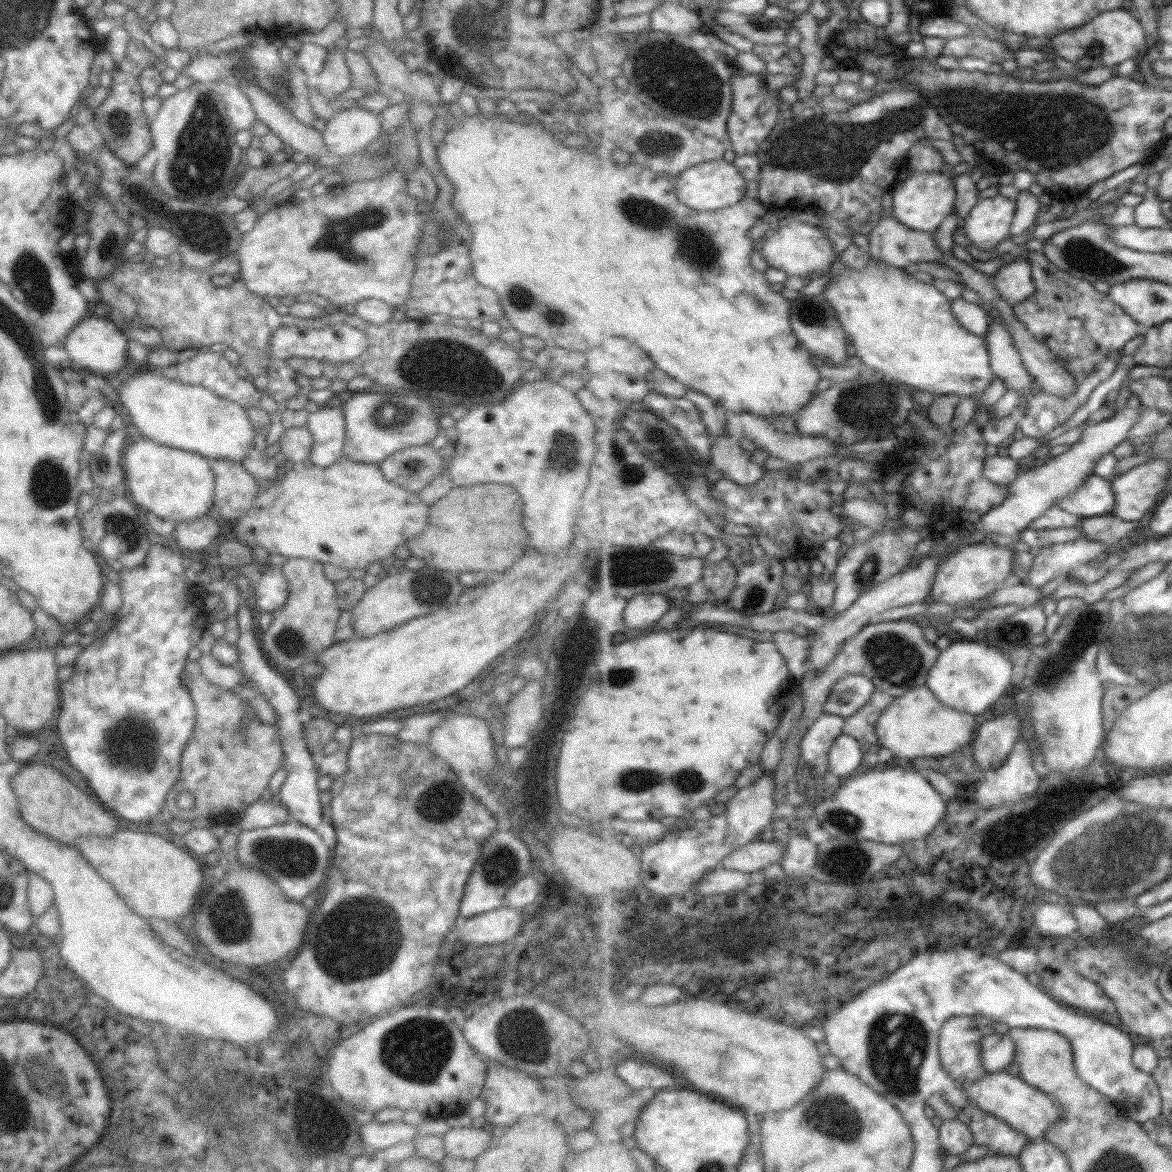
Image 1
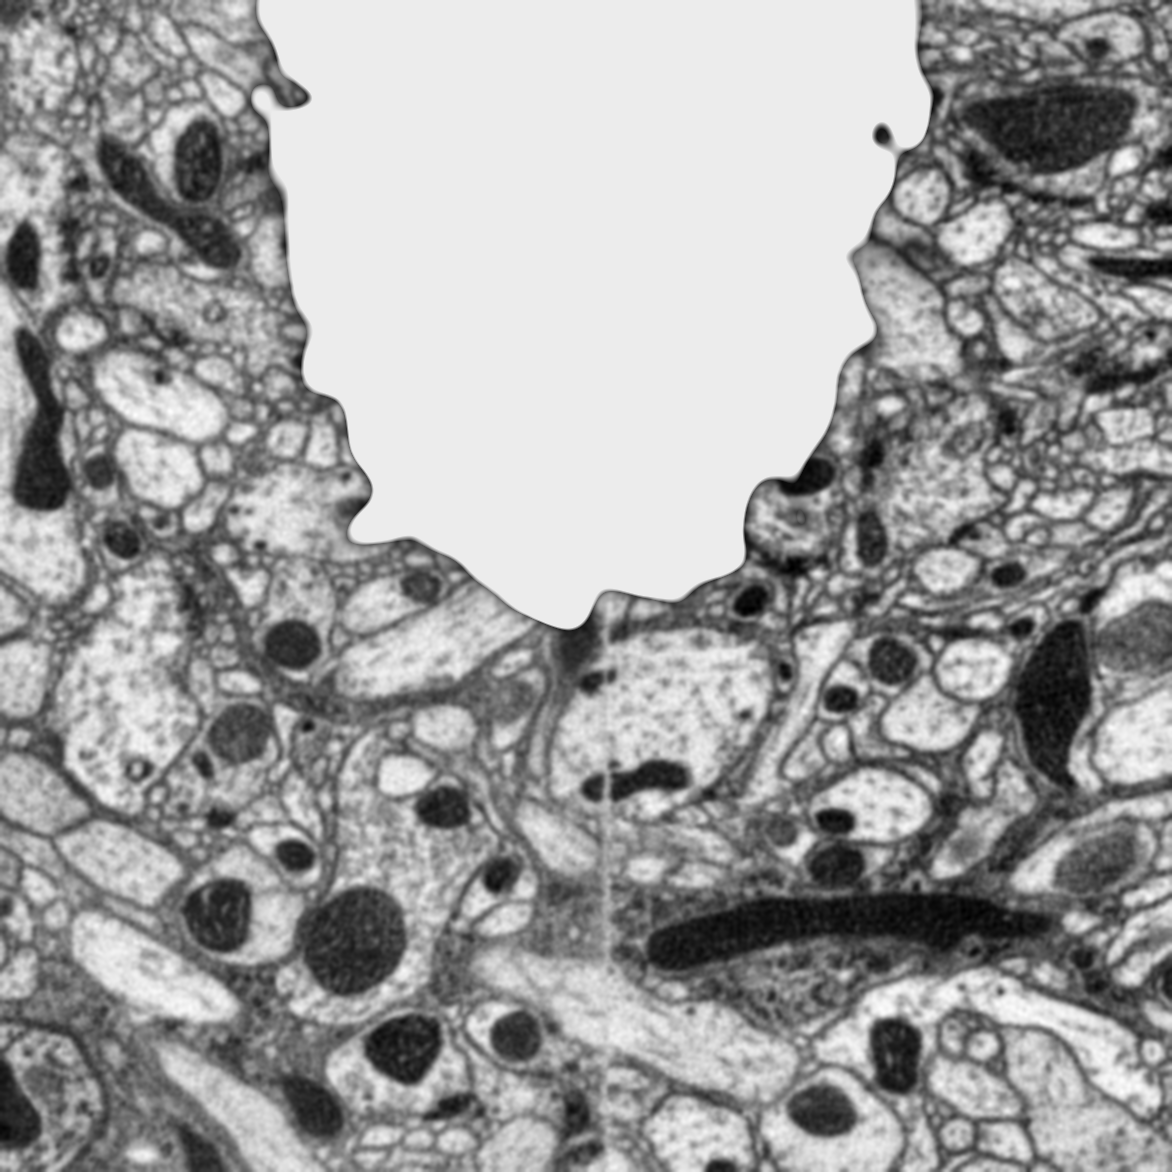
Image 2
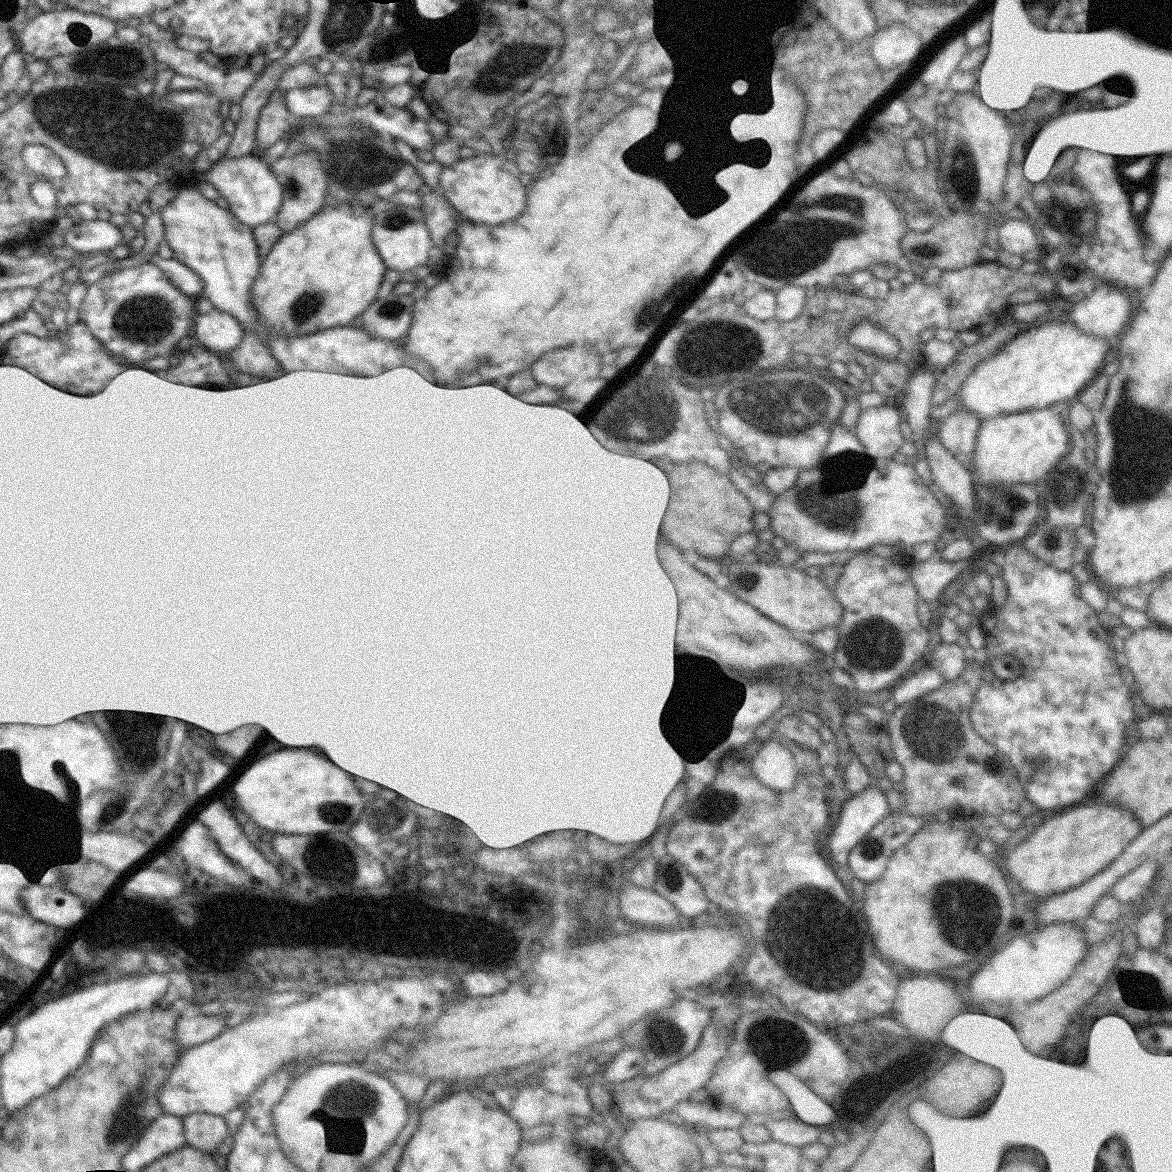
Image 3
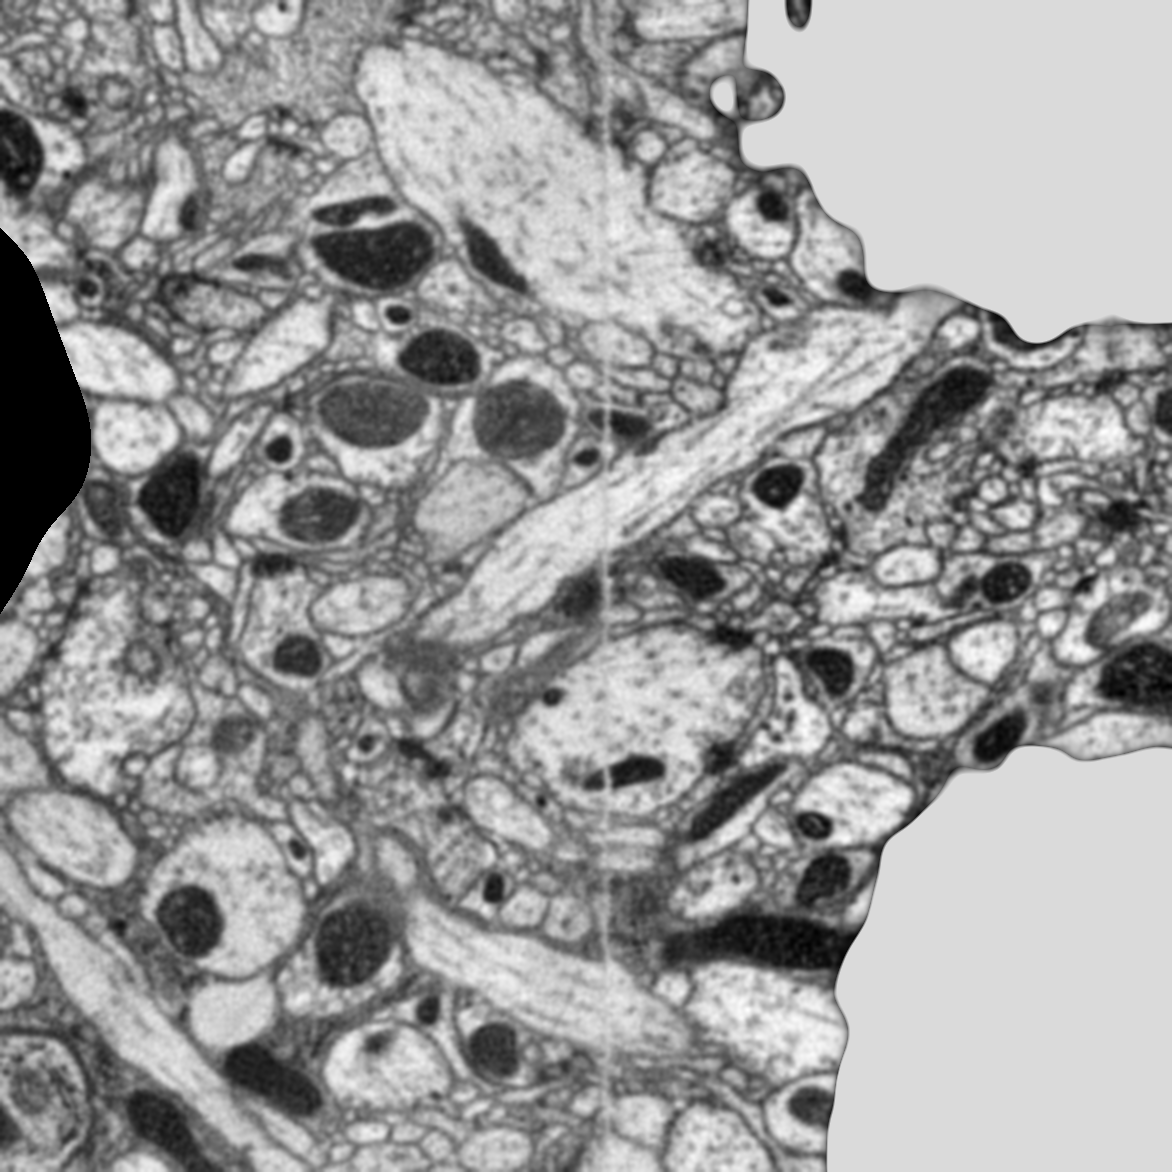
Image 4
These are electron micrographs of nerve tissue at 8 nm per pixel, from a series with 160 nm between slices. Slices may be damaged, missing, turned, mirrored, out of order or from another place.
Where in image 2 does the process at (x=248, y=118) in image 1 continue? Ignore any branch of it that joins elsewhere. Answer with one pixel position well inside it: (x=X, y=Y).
(x=228, y=101)

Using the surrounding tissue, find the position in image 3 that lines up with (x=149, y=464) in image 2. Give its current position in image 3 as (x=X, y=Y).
(x=1017, y=460)

